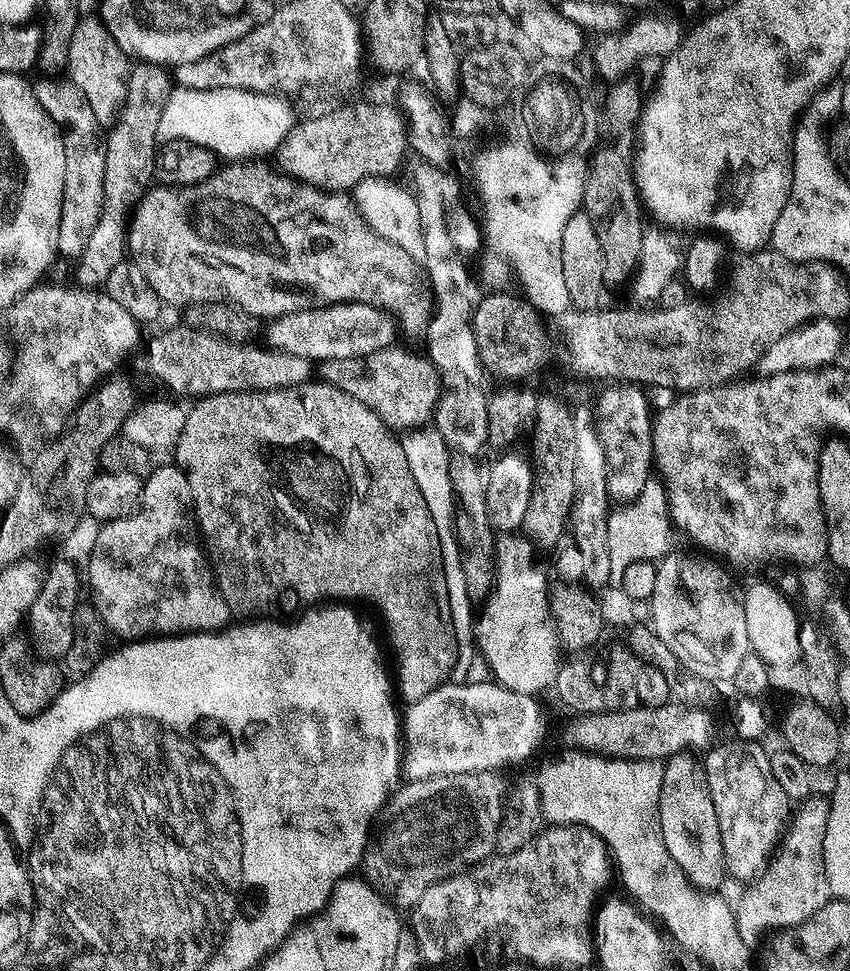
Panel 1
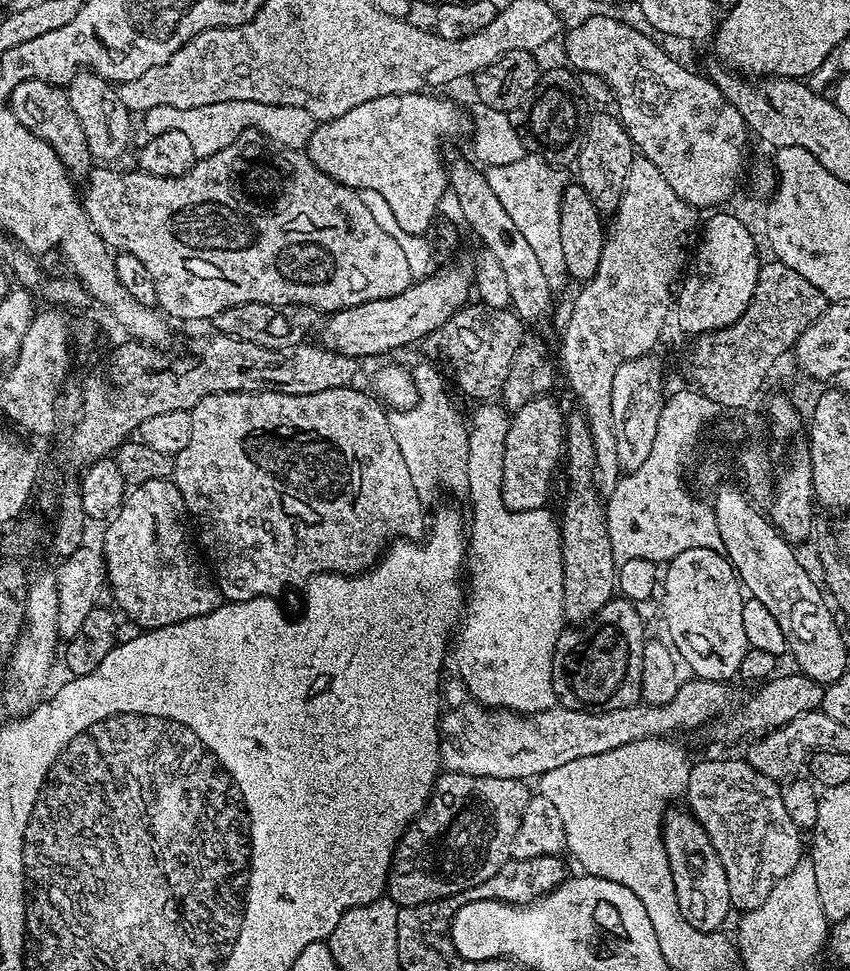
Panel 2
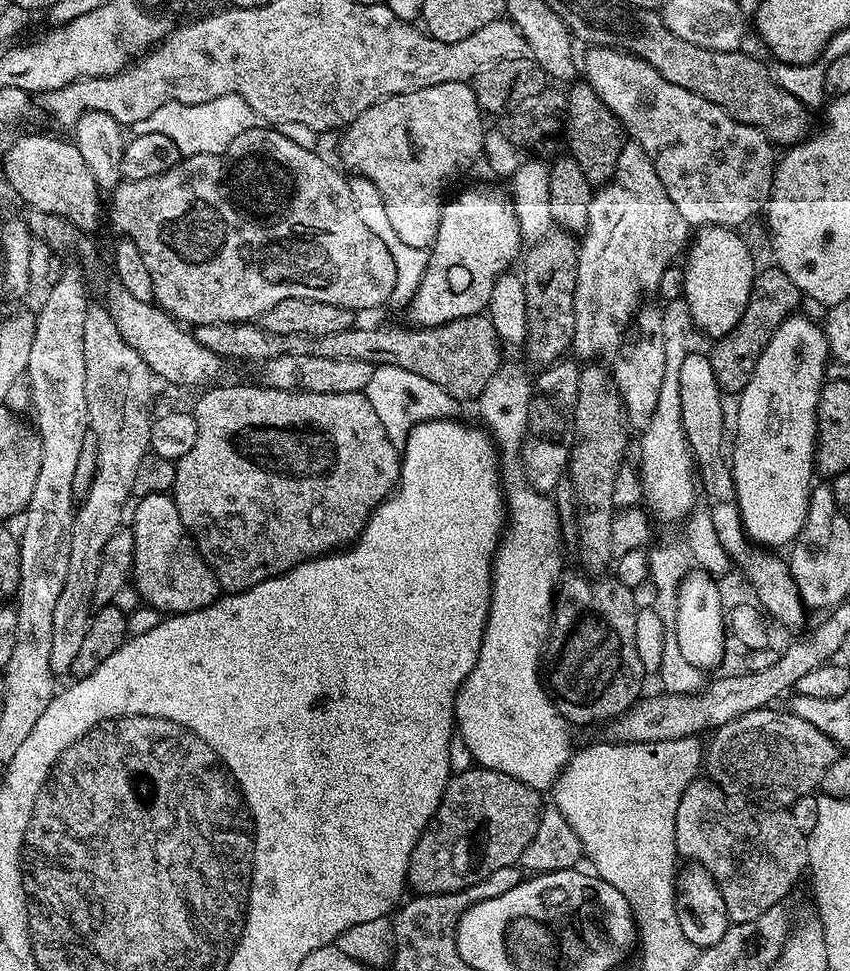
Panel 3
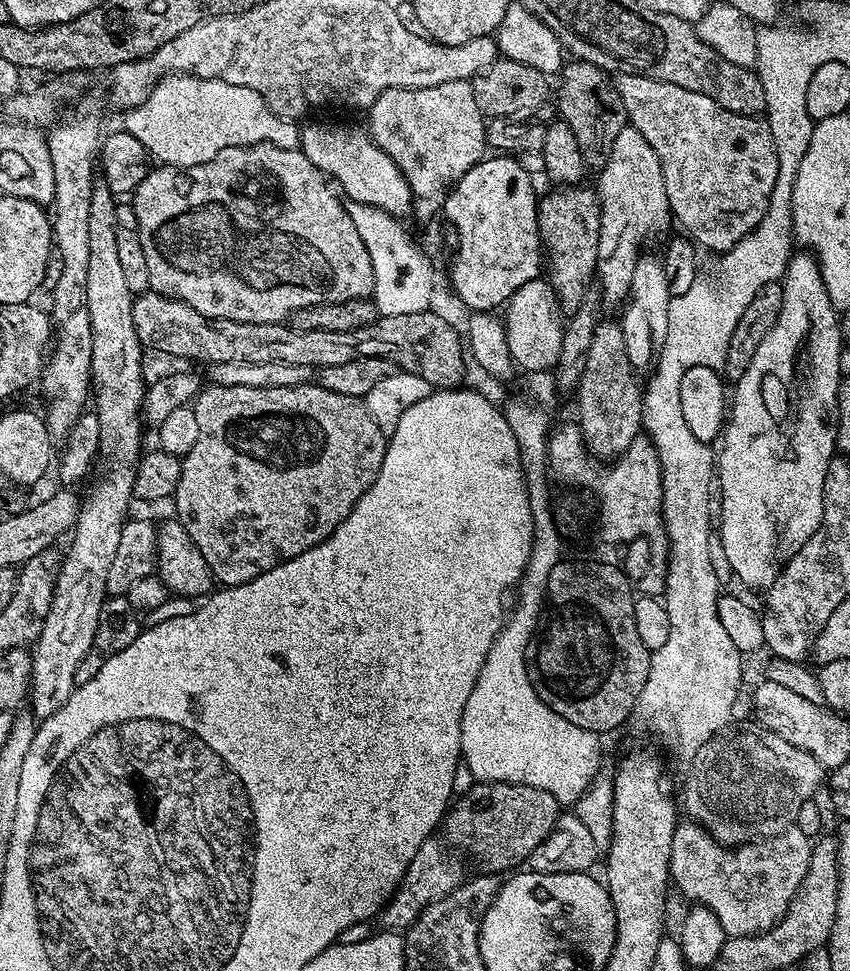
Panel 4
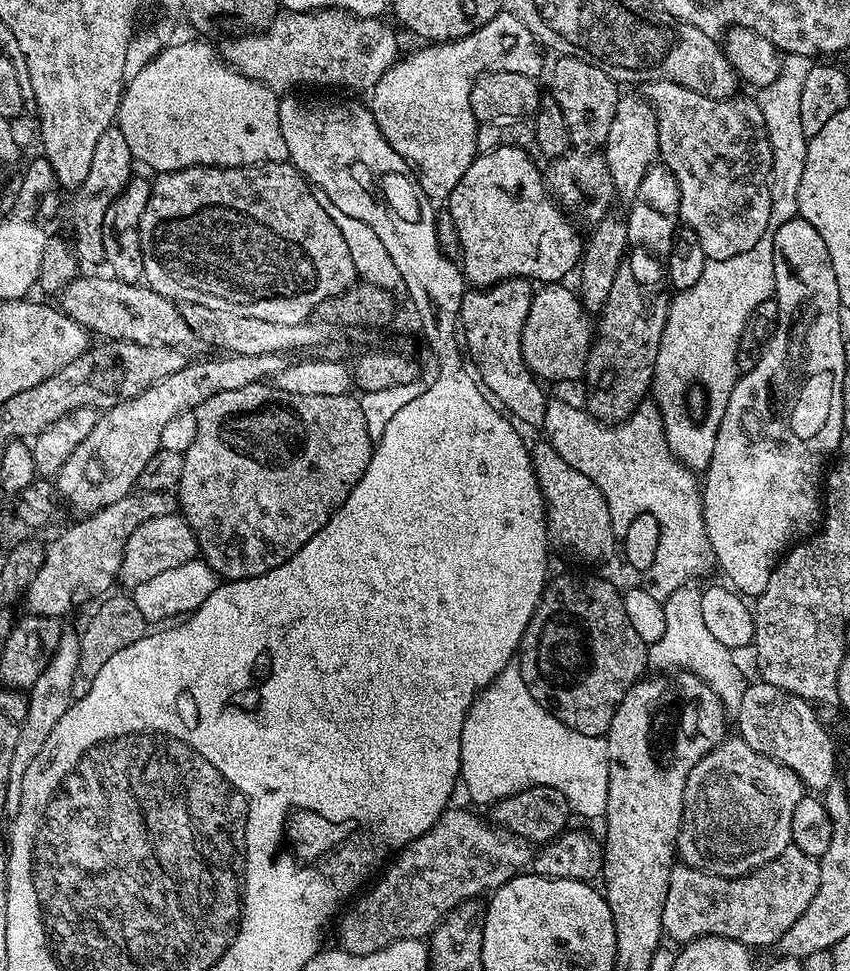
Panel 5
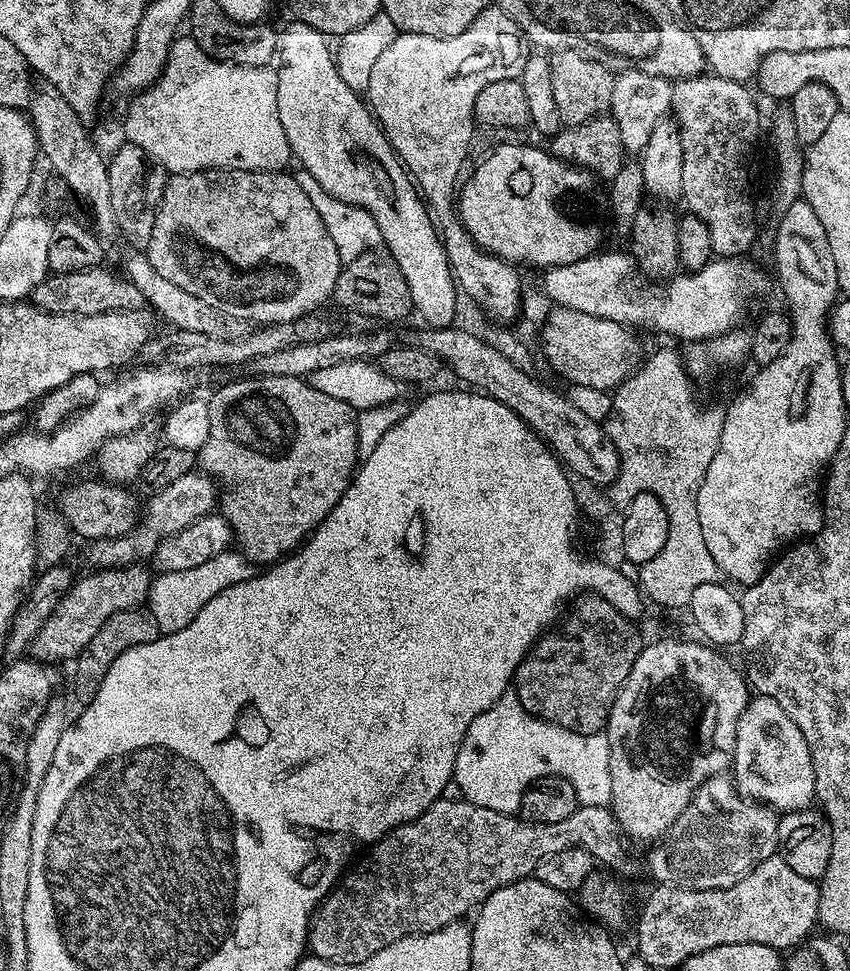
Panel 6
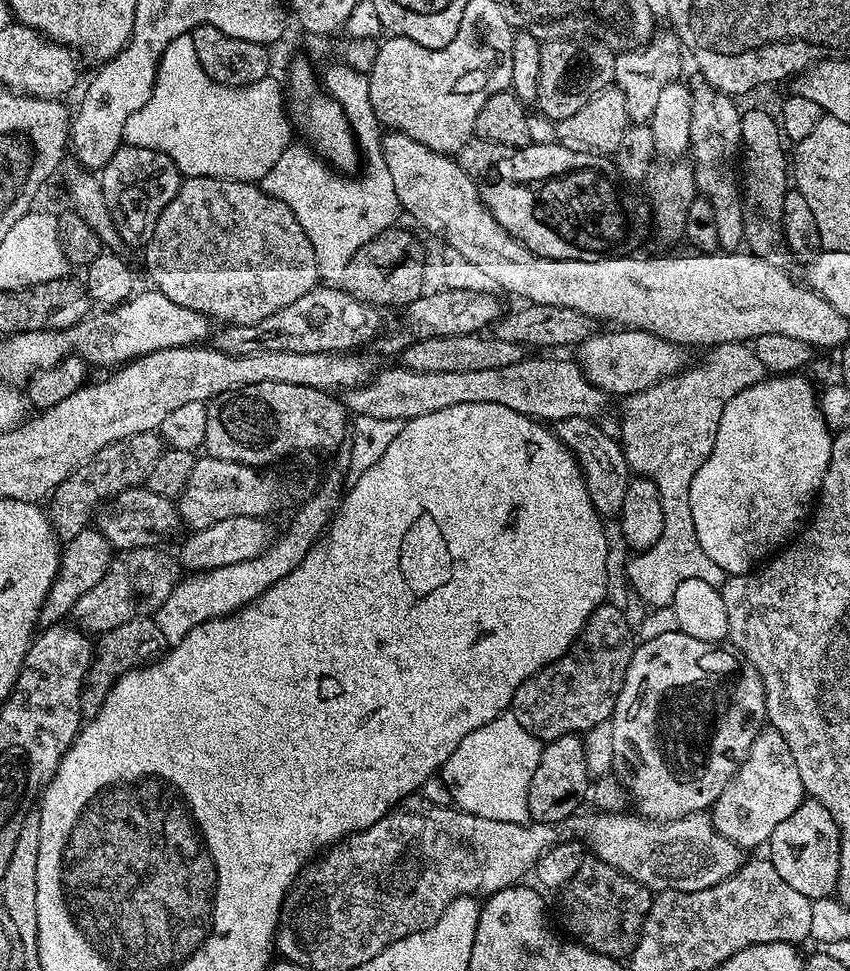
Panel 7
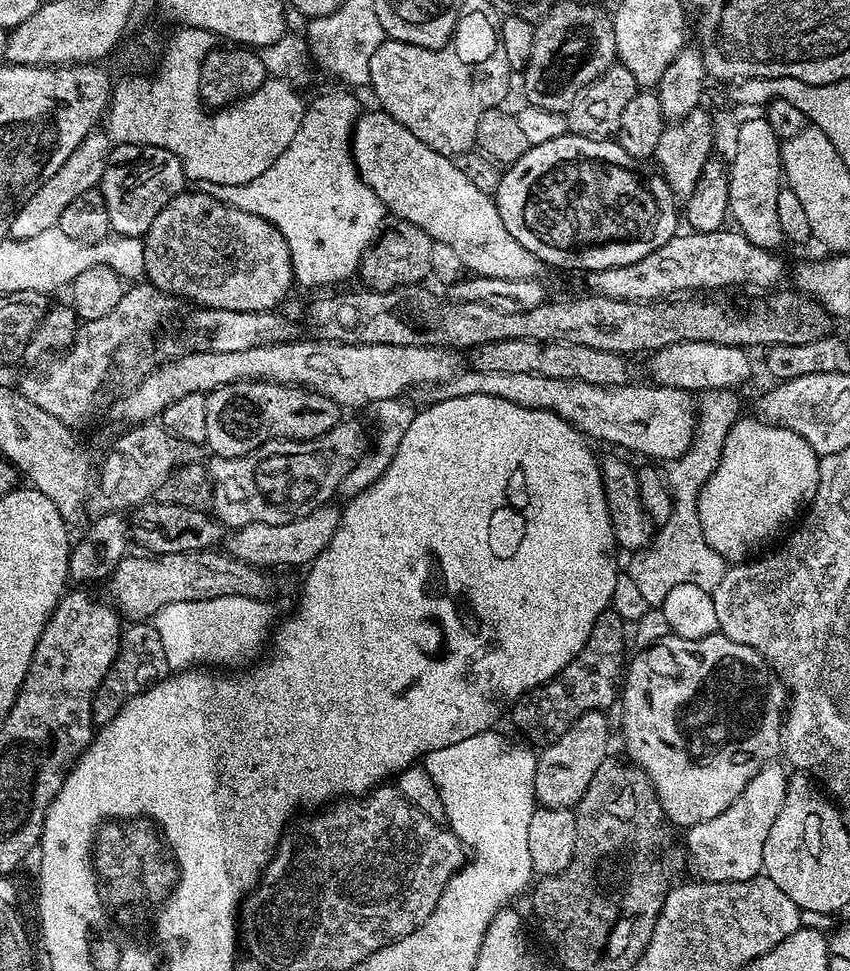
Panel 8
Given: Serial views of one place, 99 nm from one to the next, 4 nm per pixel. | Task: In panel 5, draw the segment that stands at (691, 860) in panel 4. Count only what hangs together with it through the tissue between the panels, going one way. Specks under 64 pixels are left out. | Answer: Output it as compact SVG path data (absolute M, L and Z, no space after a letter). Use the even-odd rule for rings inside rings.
M795 846L788 847L778 858L774 858L769 864L763 864L760 868L755 868L753 872L748 872L745 876L715 876L709 872L704 872L701 868L690 868L687 864L680 862L673 867L670 874L670 886L666 890L666 906L662 910L662 926L664 927L665 937L670 941L677 940L677 945L683 946L689 944L692 940L697 940L703 936L721 936L722 938L730 938L734 942L742 942L748 948L759 950L767 944L777 945L782 938L782 934L786 934L786 930L790 930L790 926L794 926L794 922L798 922L798 918L802 918L802 910L806 910L806 906L810 906L810 902L814 902L814 894L818 894L818 882L820 881L820 862L815 856L808 856Z

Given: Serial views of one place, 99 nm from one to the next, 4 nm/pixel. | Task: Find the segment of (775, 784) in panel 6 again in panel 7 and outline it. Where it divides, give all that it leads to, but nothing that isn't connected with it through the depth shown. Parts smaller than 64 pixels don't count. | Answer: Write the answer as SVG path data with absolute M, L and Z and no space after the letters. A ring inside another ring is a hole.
M765 726L754 738L748 757L738 765L726 790L722 790L712 805L712 825L718 835L726 837L741 850L756 848L759 844L764 846L769 843L775 827L798 810L805 800L802 777L798 775L798 765L794 762L794 754L790 754L790 746L786 746L786 738L782 738L778 729Z

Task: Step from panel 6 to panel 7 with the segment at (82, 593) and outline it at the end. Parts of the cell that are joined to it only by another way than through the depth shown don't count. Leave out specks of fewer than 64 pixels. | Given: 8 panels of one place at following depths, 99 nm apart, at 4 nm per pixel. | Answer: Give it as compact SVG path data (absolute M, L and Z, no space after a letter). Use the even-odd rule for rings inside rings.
M163 547L135 548L125 552L117 551L112 564L106 570L102 582L82 594L74 602L71 619L75 627L85 634L103 634L122 626L122 622L134 622L134 618L152 616L170 598L170 590L182 579L182 567L179 559Z

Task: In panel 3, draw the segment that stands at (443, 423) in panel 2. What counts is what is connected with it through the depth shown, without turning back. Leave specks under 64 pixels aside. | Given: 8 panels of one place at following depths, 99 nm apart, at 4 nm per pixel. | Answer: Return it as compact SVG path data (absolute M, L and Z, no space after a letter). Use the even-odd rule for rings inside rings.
M375 365L370 374L370 382L366 382L363 394L370 402L370 406L374 406L390 442L394 442L397 450L403 449L410 430L416 424L427 420L452 418L457 415L458 402L450 394L446 394L442 386L430 382L430 378L422 378L422 374L402 370L402 366Z

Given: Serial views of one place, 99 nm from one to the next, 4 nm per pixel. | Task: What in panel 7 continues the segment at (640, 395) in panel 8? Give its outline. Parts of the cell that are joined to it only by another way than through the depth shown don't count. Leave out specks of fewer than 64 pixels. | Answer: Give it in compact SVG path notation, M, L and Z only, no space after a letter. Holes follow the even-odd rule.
M548 354L533 356L536 356L533 360L525 358L498 370L418 374L403 366L384 368L381 372L379 369L367 384L347 389L342 400L349 413L356 416L394 418L401 422L422 418L422 414L434 414L434 410L446 410L450 406L462 406L470 402L494 402L541 422L599 417L599 412L604 408L606 393L584 377L575 359L551 360Z

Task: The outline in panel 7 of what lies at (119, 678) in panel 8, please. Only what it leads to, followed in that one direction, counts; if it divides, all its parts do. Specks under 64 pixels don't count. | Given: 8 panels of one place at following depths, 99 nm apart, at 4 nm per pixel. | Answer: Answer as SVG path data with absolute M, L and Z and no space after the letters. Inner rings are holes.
M152 616L134 618L134 622L122 622L122 626L114 626L114 630L103 633L95 641L94 651L92 653L92 665L89 666L88 672L84 675L84 685L80 691L81 717L91 718L96 716L98 710L102 710L102 702L106 702L110 690L116 685L120 676L125 676L132 668L143 668L145 664L157 659L165 651L165 648L166 641L162 630L158 630L156 621Z

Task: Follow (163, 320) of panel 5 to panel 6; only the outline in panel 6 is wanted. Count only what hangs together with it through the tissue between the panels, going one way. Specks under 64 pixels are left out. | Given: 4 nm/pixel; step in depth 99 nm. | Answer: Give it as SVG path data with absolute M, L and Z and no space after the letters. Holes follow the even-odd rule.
M107 267L87 268L77 272L57 272L45 276L44 281L32 291L30 297L31 303L43 312L57 312L67 316L89 316L90 314L102 314L103 312L131 312L145 307L145 300L138 292L137 286L134 286L127 278L116 280L115 276L107 272Z

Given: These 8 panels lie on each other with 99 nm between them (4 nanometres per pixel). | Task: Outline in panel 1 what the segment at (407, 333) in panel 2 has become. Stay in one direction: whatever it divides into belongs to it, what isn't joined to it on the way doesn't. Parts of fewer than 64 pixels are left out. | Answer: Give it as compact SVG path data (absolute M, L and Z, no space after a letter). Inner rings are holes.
M328 304L325 308L304 308L300 312L287 312L285 316L275 317L268 328L267 347L277 348L286 354L298 354L313 362L356 358L372 354L383 348L391 348L397 343L398 321L396 317L369 304Z

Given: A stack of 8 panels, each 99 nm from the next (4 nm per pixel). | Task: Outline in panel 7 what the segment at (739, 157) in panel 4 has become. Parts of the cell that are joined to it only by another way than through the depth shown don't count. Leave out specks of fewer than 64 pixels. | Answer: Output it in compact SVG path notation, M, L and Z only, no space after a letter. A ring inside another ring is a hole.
M703 82L693 83L691 85L692 101L690 102L690 163L694 170L694 178L696 179L697 193L703 199L710 202L710 206L714 210L714 222L718 222L718 242L720 248L724 250L736 250L744 244L744 202L742 199L742 180L738 175L738 157L741 155L742 149L740 147L740 117L742 115L741 109L736 109L737 101L733 97L726 95L724 92L717 92L715 88L709 86L709 84Z

